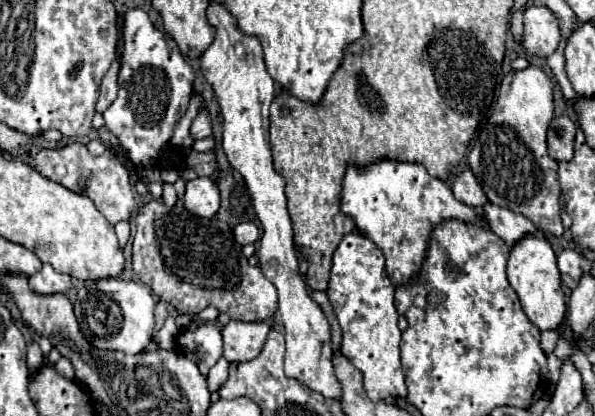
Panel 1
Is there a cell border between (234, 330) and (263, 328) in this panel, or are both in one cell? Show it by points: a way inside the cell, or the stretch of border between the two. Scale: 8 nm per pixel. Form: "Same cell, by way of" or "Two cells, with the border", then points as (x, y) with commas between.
Same cell, by way of (248, 331)

